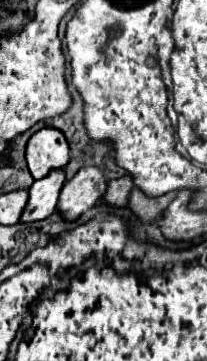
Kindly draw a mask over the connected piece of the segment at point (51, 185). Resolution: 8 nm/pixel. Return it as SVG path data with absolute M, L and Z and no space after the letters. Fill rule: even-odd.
M64 170L50 172L48 176L36 180L28 190L28 202L20 214L20 222L32 224L38 220L46 220L56 208L56 200L64 182Z

